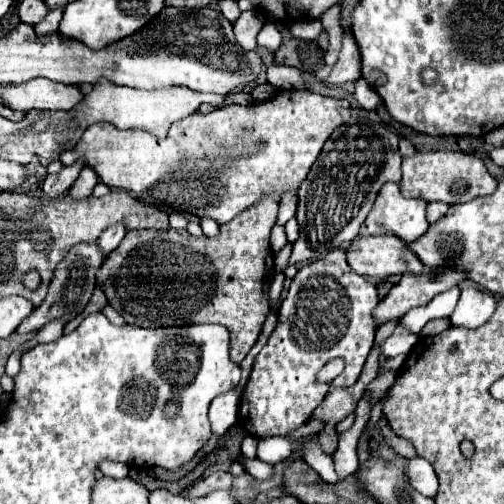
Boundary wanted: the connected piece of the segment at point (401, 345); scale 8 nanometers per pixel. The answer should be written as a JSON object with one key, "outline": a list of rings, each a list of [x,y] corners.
{"outline":[[[399,325],[399,327],[385,339],[385,343],[381,345],[379,353],[381,353],[383,359],[387,359],[387,357],[397,357],[397,355],[407,355],[407,353],[411,353],[411,349],[415,347],[417,341],[419,341],[417,335],[407,333],[407,331]]]}

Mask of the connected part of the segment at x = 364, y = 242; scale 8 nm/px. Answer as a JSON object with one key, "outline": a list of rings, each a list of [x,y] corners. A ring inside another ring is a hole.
{"outline":[[[359,235],[347,247],[347,263],[359,275],[387,277],[395,273],[421,273],[421,259],[407,243],[393,235]]]}

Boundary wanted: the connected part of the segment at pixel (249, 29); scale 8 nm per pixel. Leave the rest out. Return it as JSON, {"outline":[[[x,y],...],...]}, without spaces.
{"outline":[[[251,9],[241,13],[241,17],[233,23],[235,27],[235,39],[243,47],[243,51],[255,49],[255,37],[263,27],[263,13],[259,9]]]}

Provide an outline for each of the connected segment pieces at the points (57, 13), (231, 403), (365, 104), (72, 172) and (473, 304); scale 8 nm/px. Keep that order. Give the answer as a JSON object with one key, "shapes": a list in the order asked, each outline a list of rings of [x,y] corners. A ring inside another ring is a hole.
{"shapes":[[[[53,9],[53,11],[49,11],[47,17],[45,17],[41,23],[35,25],[37,33],[53,33],[53,31],[57,31],[59,21],[61,21],[61,15],[63,15],[63,9]]],[[[235,387],[227,393],[221,393],[215,397],[209,409],[209,421],[211,421],[211,439],[203,445],[203,453],[209,455],[215,451],[219,439],[229,431],[231,425],[237,423],[237,411],[239,411],[239,401],[243,397],[245,387]]],[[[357,79],[355,81],[355,99],[357,99],[357,105],[361,109],[375,109],[377,103],[381,101],[379,95],[367,85],[365,79]]],[[[75,161],[73,165],[65,165],[57,175],[47,175],[45,183],[43,183],[43,199],[53,199],[65,191],[69,191],[69,187],[75,183],[75,179],[79,177],[79,171],[85,167],[85,161]]],[[[475,287],[461,289],[459,303],[449,317],[451,325],[465,327],[465,329],[477,329],[483,323],[489,321],[489,317],[495,311],[495,295],[489,291],[481,291]]]]}

